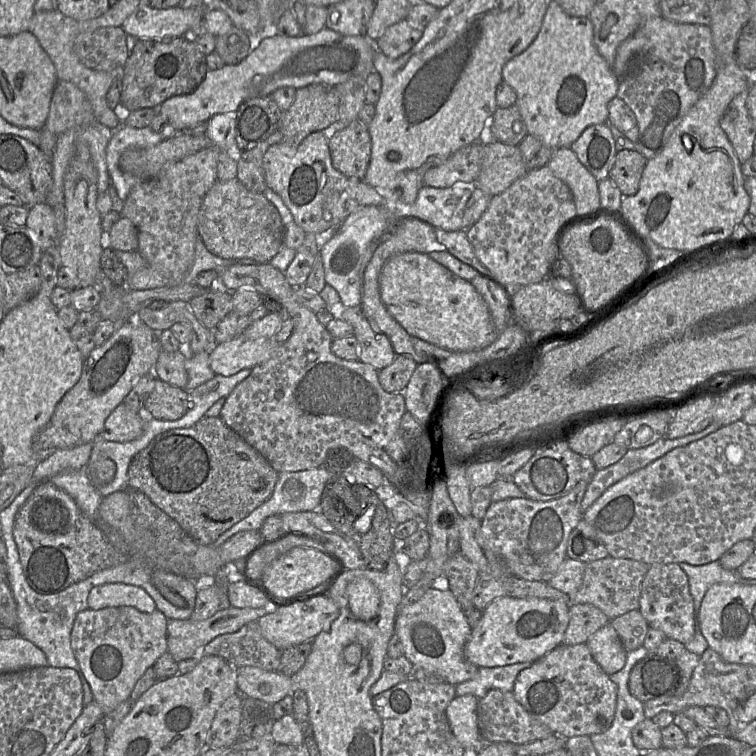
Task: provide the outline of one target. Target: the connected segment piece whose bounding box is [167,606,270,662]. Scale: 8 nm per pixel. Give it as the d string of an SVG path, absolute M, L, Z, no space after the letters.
M229 606L216 612L210 618L201 621L192 621L187 619L169 620L167 628L167 646L168 652L176 662L199 657L201 659L201 650L217 636L233 633L241 629L244 625L257 620L269 612L270 608L236 608Z

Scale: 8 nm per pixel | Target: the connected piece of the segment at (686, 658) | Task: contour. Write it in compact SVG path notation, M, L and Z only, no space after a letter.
M688 650L678 658L648 654L631 670L629 691L642 702L660 696L682 696L699 661L700 656Z

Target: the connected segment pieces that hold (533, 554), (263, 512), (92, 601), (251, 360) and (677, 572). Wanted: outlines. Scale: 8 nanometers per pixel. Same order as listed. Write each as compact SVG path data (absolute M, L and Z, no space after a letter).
M579 482L568 494L551 501L510 498L492 501L481 520L481 532L506 560L513 576L549 582L567 558L567 541L582 519L581 501L589 482Z
M324 466L298 472L280 472L278 474L278 480L272 495L262 505L251 512L247 517L233 525L223 534L221 534L211 546L220 547L233 535L241 531L260 531L263 522L269 516L282 515L288 512L317 511L320 507L322 496L327 484L331 482L334 478L338 477L341 477L341 475L332 474Z
M108 583L92 588L88 596L88 607L99 610L108 607L129 606L141 612L157 610L154 599L139 586L126 583Z
M241 335L216 344L209 352L209 366L215 374L232 376L269 360L278 346L274 339L250 339Z
M677 563L650 565L641 585L639 611L650 628L686 644L695 636L696 611L687 574Z

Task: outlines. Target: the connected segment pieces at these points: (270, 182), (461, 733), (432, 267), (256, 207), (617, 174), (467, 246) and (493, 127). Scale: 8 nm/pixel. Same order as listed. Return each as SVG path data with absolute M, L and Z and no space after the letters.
M317 131L295 147L278 143L264 153L266 186L281 197L295 224L307 234L320 234L326 230L336 231L351 213L364 206L384 207L395 215L396 201L386 200L363 180L346 177L333 167L328 138L328 132Z
M473 695L456 696L446 708L446 716L454 736L466 752L479 752L484 742L477 721L478 700Z
M405 252L390 257L381 269L379 289L387 311L411 337L455 352L480 350L497 338L489 309L476 289L428 254Z
M234 178L216 181L206 193L197 215L197 234L206 248L223 258L269 262L284 246L285 226L277 208L262 193L246 189Z
M623 149L617 152L609 177L624 196L632 196L639 191L647 160L636 149Z
M435 228L435 234L438 242L443 244L455 258L471 266L481 275L490 275L489 270L477 258L474 249L467 237L466 230L445 231Z
M516 105L497 108L489 121L489 138L518 146L528 134L526 124Z

